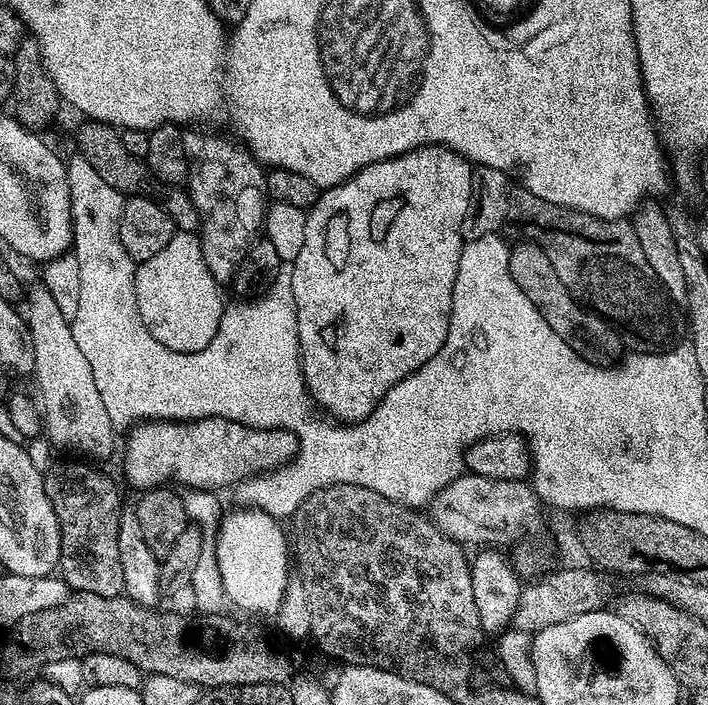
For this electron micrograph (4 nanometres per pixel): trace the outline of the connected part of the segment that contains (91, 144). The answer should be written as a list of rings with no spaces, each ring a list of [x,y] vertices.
[[[85,119],[83,123],[84,125],[76,132],[75,151],[82,158],[86,158],[86,162],[90,162],[90,166],[94,166],[94,170],[98,170],[98,174],[103,180],[110,182],[110,186],[114,186],[114,190],[124,193],[125,197],[146,195],[154,202],[158,202],[162,206],[162,210],[166,210],[166,214],[170,214],[170,218],[176,223],[179,231],[196,232],[199,229],[202,223],[200,215],[191,196],[183,187],[175,184],[163,184],[158,177],[153,176],[148,170],[147,163],[141,157],[130,154],[130,150],[126,150],[126,146],[122,146],[120,132],[112,125],[104,124],[101,120],[90,119]]]

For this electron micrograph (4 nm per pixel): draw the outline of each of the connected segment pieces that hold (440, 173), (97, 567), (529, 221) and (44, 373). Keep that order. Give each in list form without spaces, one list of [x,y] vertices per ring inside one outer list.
[[[427,144],[424,148],[416,148],[413,152],[396,156],[392,160],[374,162],[360,172],[355,172],[343,184],[323,189],[318,202],[308,212],[306,242],[302,245],[298,258],[290,264],[294,306],[298,318],[296,333],[300,339],[304,386],[308,389],[309,397],[315,403],[317,400],[333,416],[331,417],[333,421],[355,422],[366,419],[380,405],[382,398],[386,398],[388,391],[398,386],[398,382],[402,382],[402,378],[406,378],[414,370],[430,362],[430,358],[434,358],[434,354],[442,350],[442,342],[446,342],[450,326],[452,291],[458,274],[458,258],[462,247],[460,227],[470,206],[472,169],[473,165],[451,148],[441,148],[439,144]]]
[[[82,462],[86,464],[56,464],[53,466],[52,469],[49,470],[49,472],[45,471],[43,473],[44,477],[44,489],[46,490],[46,498],[50,498],[50,506],[54,506],[54,514],[58,518],[58,526],[60,527],[60,562],[58,565],[58,575],[61,580],[64,581],[65,584],[68,585],[69,589],[73,593],[78,592],[89,592],[90,594],[98,594],[102,598],[114,598],[115,596],[123,596],[124,595],[124,579],[122,578],[122,558],[118,556],[118,534],[120,530],[120,517],[122,515],[122,507],[120,508],[120,492],[118,489],[116,489],[116,484],[114,481],[111,480],[110,477],[107,476],[104,472],[99,472],[96,468],[91,468],[91,463],[88,462]]]
[[[516,186],[508,194],[508,220],[520,228],[533,228],[538,235],[544,236],[542,244],[546,258],[550,258],[550,266],[554,266],[554,274],[558,274],[558,282],[566,286],[566,290],[589,313],[595,313],[615,330],[620,336],[621,345],[633,353],[667,352],[681,343],[680,335],[685,335],[686,320],[678,309],[677,301],[668,295],[668,291],[658,282],[658,274],[654,274],[642,245],[638,242],[638,234],[634,234],[631,223],[627,219],[603,220],[585,212],[579,212],[566,206],[558,206],[554,202],[546,202],[546,198],[538,198],[538,194],[530,194],[523,186]]]
[[[37,282],[27,287],[22,304],[24,324],[31,336],[34,350],[33,377],[42,396],[42,424],[51,442],[68,450],[80,452],[86,458],[108,458],[116,448],[118,436],[110,414],[99,397],[98,386],[90,362],[83,357],[74,339],[71,321],[60,311],[60,306],[45,284]]]

